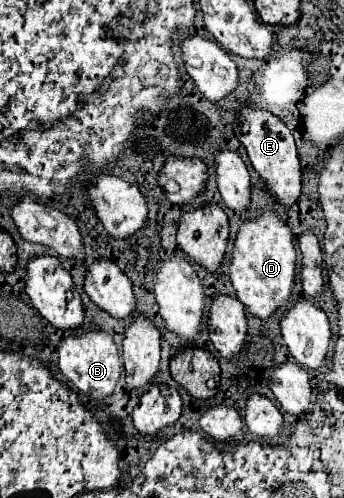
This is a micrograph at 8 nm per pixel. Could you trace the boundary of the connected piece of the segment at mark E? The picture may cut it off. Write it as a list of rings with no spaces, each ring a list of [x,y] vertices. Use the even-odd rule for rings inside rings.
[[[252,106],[240,110],[240,120],[248,124],[248,130],[238,132],[238,138],[244,144],[244,148],[248,152],[248,158],[252,162],[254,170],[264,180],[268,192],[272,194],[272,198],[278,204],[282,204],[286,208],[296,206],[298,200],[300,200],[300,194],[302,194],[302,168],[300,168],[300,158],[298,158],[298,152],[296,152],[292,132],[274,114],[270,114],[266,110],[252,108]]]

